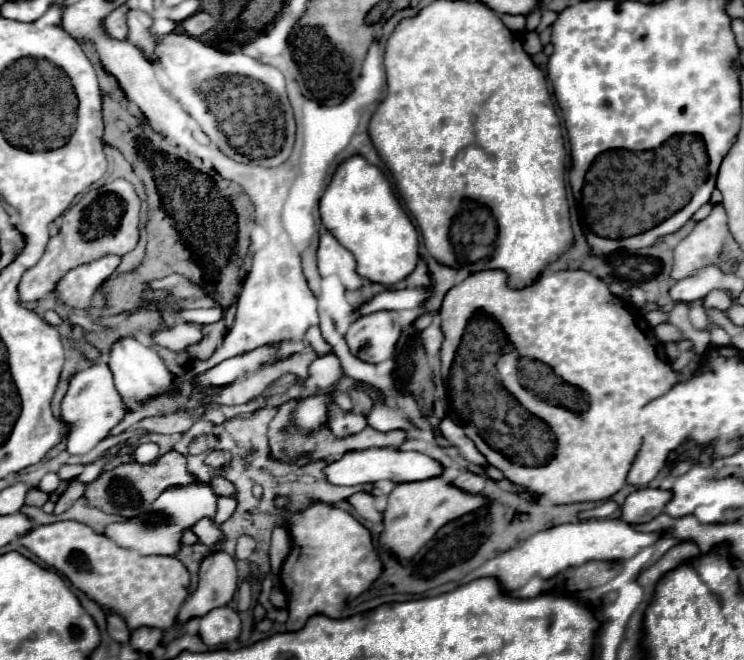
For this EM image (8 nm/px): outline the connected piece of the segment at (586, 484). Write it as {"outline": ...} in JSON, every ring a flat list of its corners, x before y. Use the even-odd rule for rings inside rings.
{"outline":[[482,271,466,277,446,293,440,307,444,333,440,351,442,375,450,371,470,317,478,311,494,317,513,345,513,350,502,354,496,363,501,383,530,414,550,421,550,429,558,437,558,453,542,469,522,469,522,465,510,465,506,457,498,457,486,443,476,443,478,451,514,485,554,505,606,501,624,487,630,465,640,449,642,435,634,427,636,413,678,381,666,359,666,349,656,341,652,327,648,331,648,323,636,307,612,295,602,279,586,271,544,271,536,285,520,291,510,289,506,281,504,271],[524,357,550,365,566,383,584,389,590,395,588,411,578,415,544,403,526,391,517,368,518,361]]}

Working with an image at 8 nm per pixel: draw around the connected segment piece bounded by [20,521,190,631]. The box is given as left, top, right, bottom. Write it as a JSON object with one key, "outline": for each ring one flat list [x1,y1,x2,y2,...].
{"outline":[[60,521,38,525,20,539,30,553,40,557,48,567,58,569,70,583,102,609,120,615,128,629,156,627,166,631,174,625,176,613,188,597,190,573,176,557,140,557,128,549,116,547,108,537,94,533,88,525,76,521]]}

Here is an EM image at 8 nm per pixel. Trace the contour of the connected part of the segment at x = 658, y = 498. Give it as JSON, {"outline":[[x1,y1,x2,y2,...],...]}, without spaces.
{"outline":[[638,489,630,493,622,505,622,519,626,523,648,523,662,513,664,505,672,499,672,491,662,489]]}

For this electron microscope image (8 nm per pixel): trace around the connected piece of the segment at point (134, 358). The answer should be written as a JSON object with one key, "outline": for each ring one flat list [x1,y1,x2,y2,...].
{"outline":[[122,339,114,343,108,363,110,363,110,371,114,373,116,389,122,397,136,403,144,403,158,395,172,395,174,389,172,381,176,375,164,365,164,361,158,357,158,353,152,347,146,347,136,339]]}

